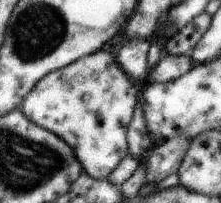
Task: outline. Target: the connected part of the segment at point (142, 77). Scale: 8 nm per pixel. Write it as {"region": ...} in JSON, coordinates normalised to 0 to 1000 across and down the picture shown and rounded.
{"region":[[[597,187],[525,271],[570,365],[633,424],[679,389],[674,246],[683,227],[674,192]]]}

